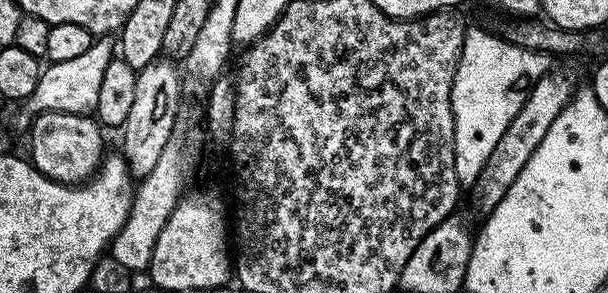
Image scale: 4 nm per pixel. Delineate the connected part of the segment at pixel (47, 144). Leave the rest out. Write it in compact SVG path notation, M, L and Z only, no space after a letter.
M41 112L32 120L27 132L28 159L47 178L60 184L79 185L97 175L101 161L107 155L102 125L92 115L61 112Z

